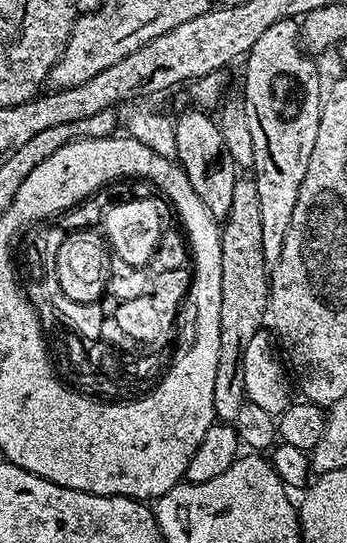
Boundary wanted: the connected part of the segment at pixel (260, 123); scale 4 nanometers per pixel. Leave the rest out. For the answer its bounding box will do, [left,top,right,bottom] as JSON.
[242,18,322,264]

